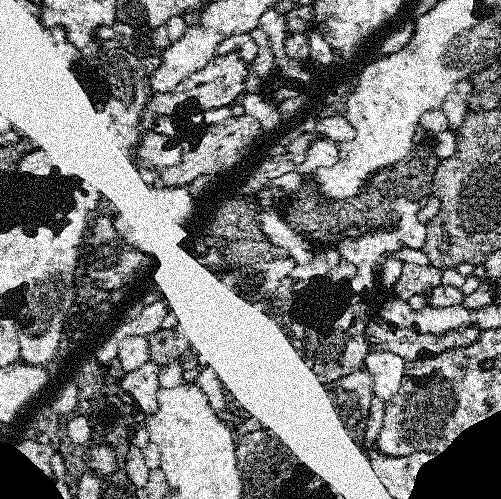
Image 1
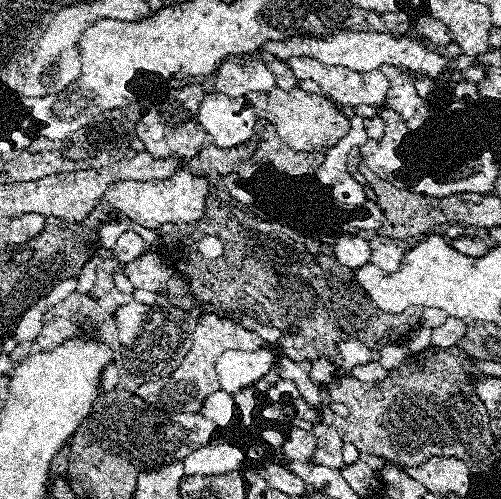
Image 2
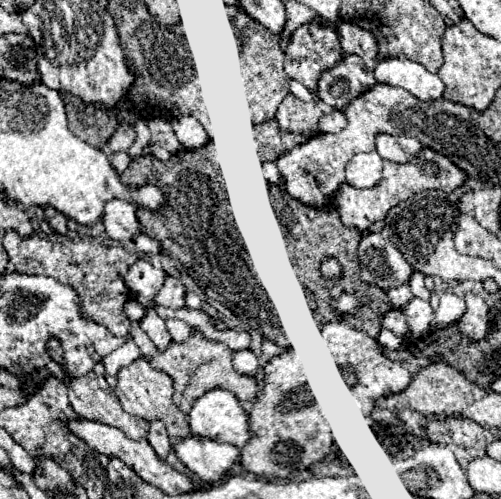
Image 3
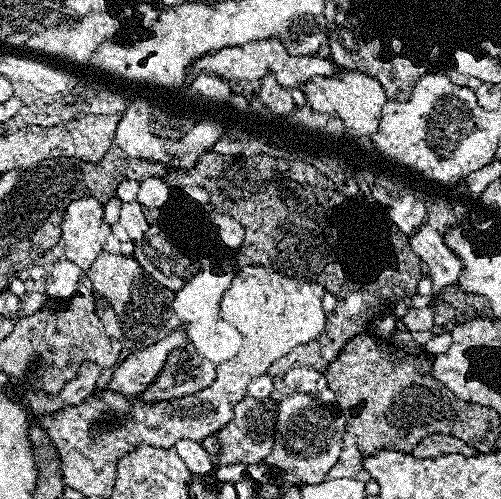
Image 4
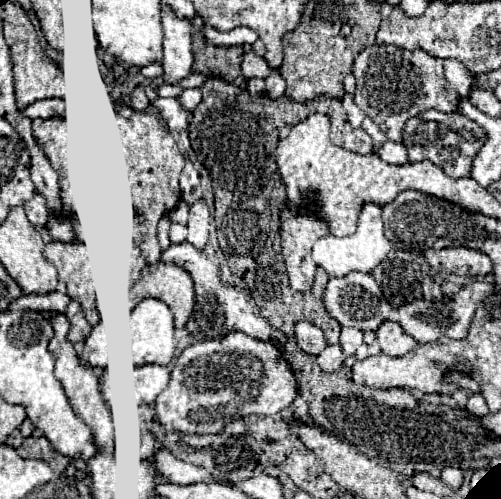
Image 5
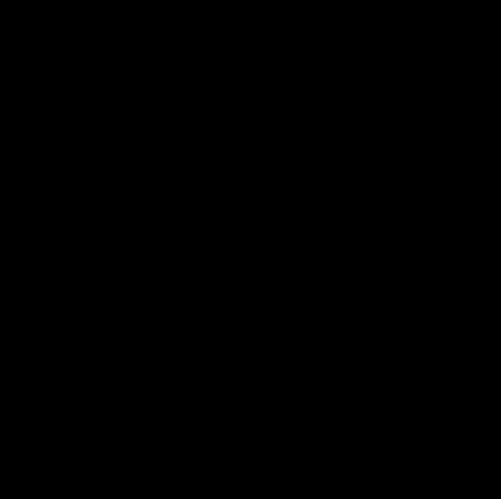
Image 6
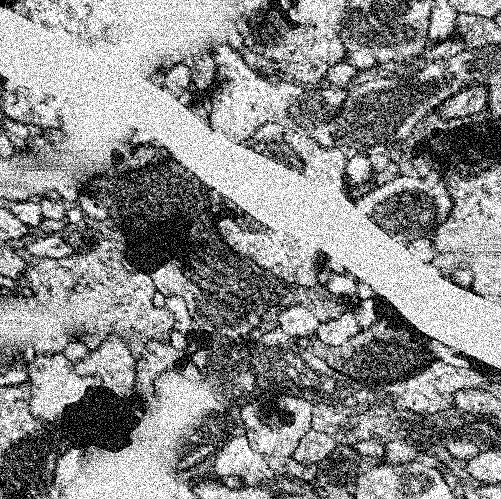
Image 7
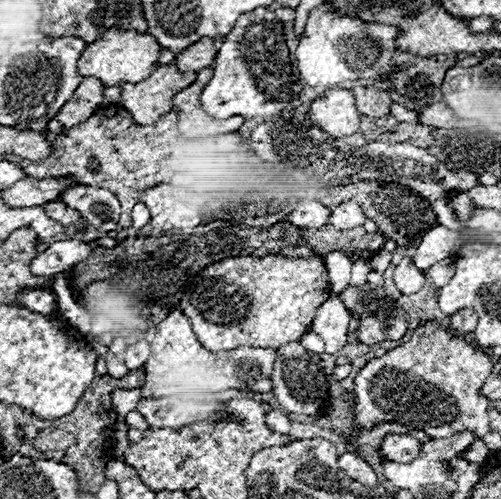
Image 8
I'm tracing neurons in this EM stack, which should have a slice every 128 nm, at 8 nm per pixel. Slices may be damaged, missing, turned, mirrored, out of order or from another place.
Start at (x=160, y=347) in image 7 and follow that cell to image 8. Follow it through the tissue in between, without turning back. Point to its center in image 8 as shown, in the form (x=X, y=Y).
(x=192, y=124)

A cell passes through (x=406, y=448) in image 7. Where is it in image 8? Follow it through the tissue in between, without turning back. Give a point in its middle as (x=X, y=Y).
(x=438, y=115)

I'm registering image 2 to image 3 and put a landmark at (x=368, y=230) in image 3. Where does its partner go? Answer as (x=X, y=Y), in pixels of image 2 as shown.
(x=199, y=315)

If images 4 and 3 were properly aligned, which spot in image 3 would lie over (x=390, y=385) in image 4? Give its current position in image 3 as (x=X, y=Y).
(x=189, y=86)

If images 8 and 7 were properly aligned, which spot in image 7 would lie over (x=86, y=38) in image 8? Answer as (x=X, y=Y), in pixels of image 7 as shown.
(x=20, y=394)

